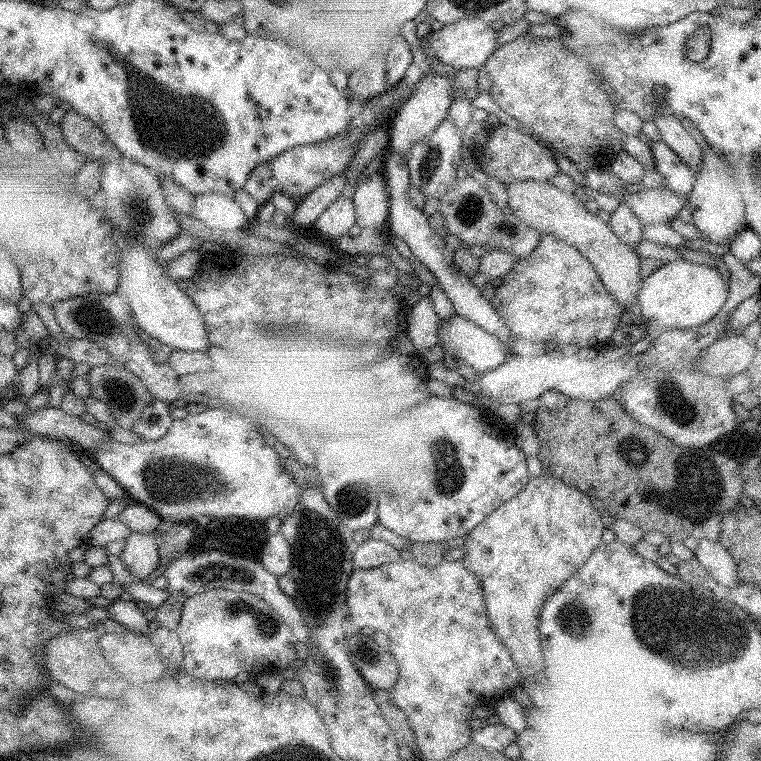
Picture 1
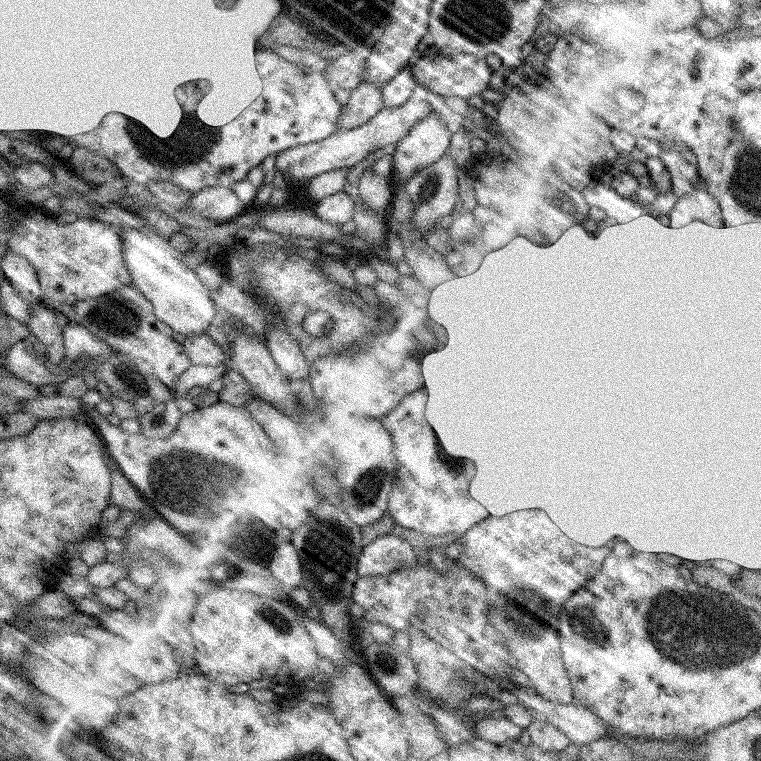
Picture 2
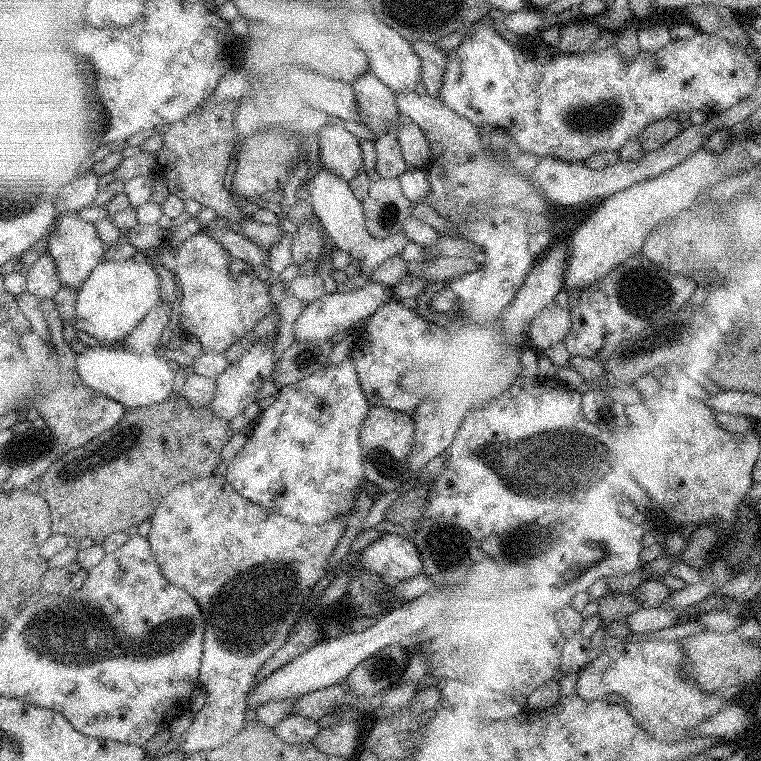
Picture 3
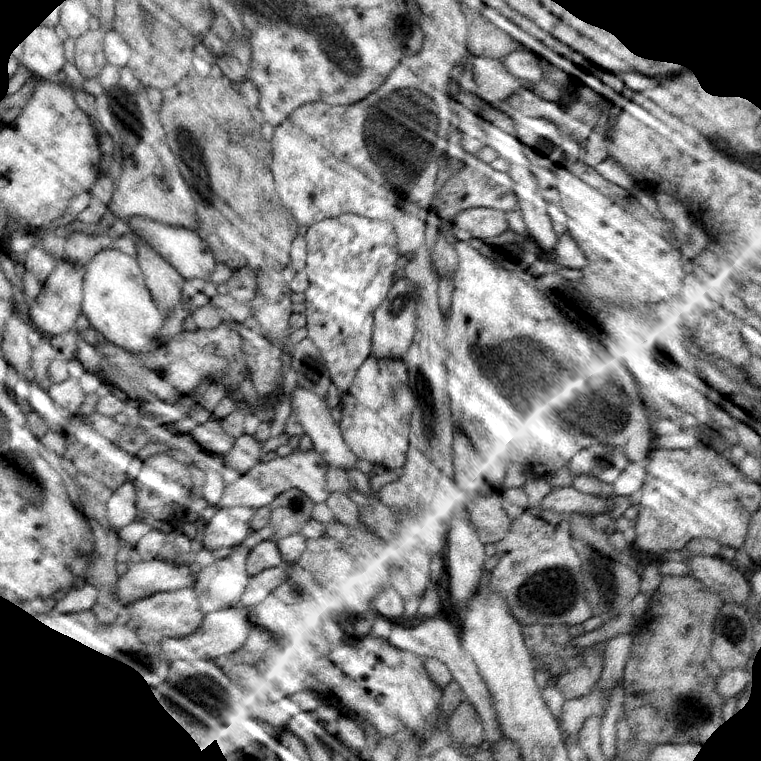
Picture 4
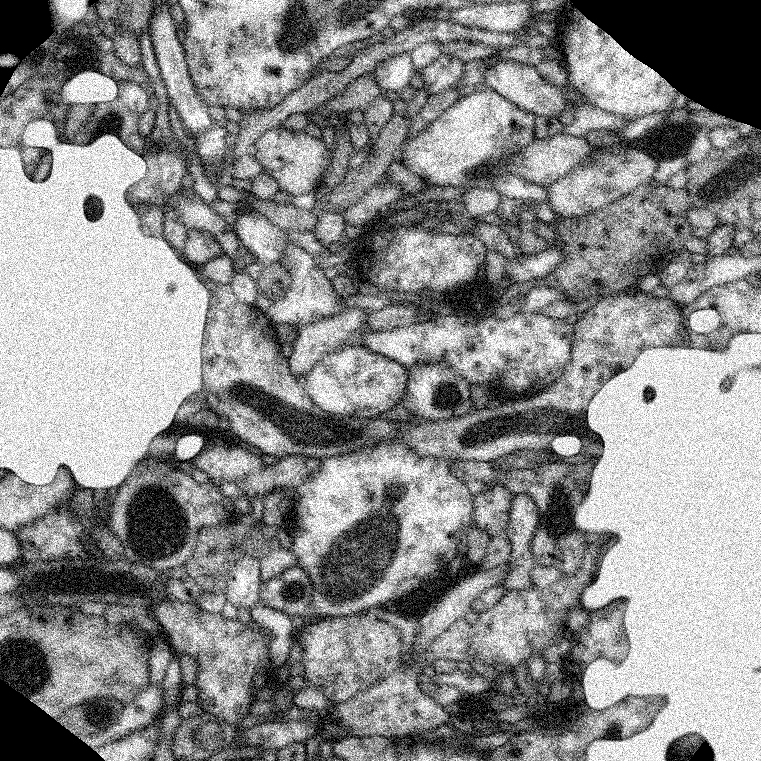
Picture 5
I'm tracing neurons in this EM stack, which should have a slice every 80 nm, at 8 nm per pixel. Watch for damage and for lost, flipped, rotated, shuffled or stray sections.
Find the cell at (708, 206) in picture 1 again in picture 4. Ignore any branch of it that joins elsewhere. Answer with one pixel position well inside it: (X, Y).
(54, 309)

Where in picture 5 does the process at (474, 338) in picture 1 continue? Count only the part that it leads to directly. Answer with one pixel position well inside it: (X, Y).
(312, 342)

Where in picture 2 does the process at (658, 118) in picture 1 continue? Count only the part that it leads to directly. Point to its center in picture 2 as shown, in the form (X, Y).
(685, 177)

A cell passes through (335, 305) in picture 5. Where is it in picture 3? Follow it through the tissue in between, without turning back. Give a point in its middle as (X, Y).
(341, 215)

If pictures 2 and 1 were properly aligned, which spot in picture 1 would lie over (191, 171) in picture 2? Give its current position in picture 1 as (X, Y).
(187, 161)

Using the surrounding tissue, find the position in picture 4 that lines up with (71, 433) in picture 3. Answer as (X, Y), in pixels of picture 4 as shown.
(156, 159)

